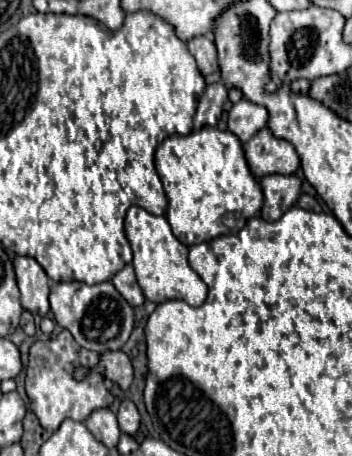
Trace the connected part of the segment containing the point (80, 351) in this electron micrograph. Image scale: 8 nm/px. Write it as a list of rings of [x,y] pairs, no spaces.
[[[62,330],[56,340],[32,344],[26,370],[26,392],[34,414],[48,432],[54,432],[66,418],[84,422],[94,410],[108,408],[114,402],[114,396],[106,390],[104,376],[100,372],[90,372],[82,380],[74,378],[76,366],[96,366],[98,358],[100,354],[84,350],[68,330]]]

